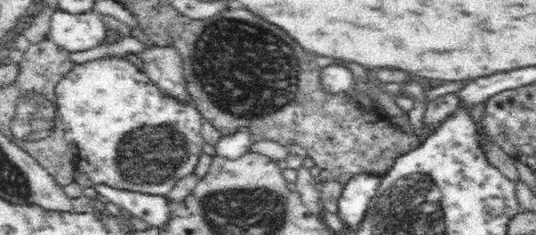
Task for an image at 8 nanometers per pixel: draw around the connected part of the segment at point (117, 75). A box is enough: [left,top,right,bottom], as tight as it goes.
[54,57,204,196]

